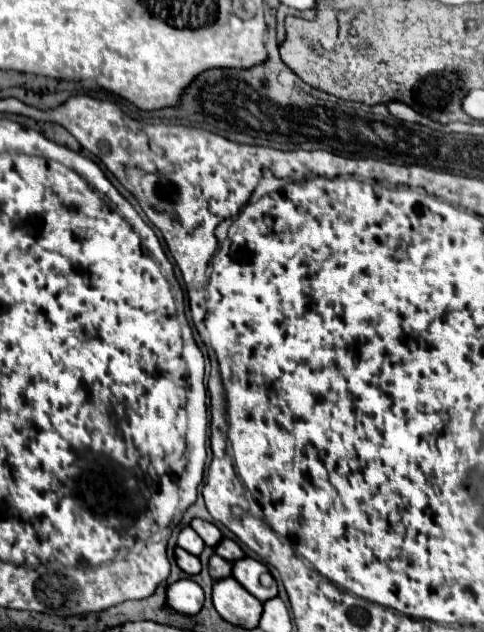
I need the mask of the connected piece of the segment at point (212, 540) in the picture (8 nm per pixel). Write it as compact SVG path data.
M195 518L193 522L191 522L191 526L193 526L193 530L201 536L201 540L205 542L205 546L209 546L209 548L215 548L219 542L221 542L221 530L215 526L215 524L211 524L211 522L205 522L205 520L201 520L201 518Z

